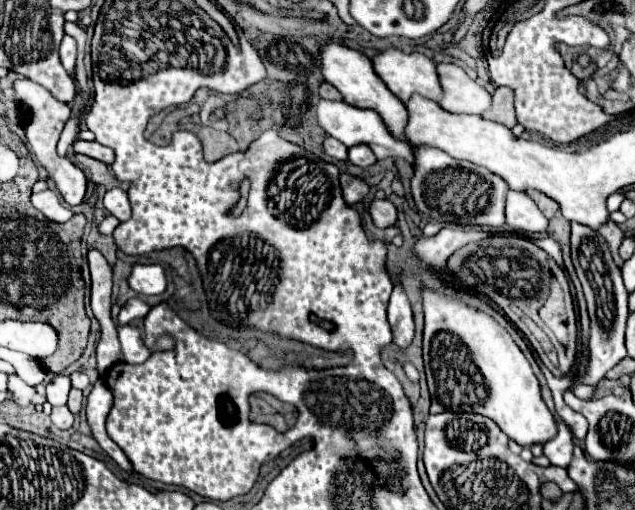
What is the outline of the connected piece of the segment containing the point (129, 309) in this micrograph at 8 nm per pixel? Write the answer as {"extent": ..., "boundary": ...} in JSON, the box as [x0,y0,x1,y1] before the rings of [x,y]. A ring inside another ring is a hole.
{"extent":[118,299,150,327],"boundary":[[[130,299],[122,309],[120,309],[120,315],[118,315],[118,327],[130,323],[140,317],[146,317],[146,313],[150,311],[150,305],[146,305],[144,301],[140,299]]]}

